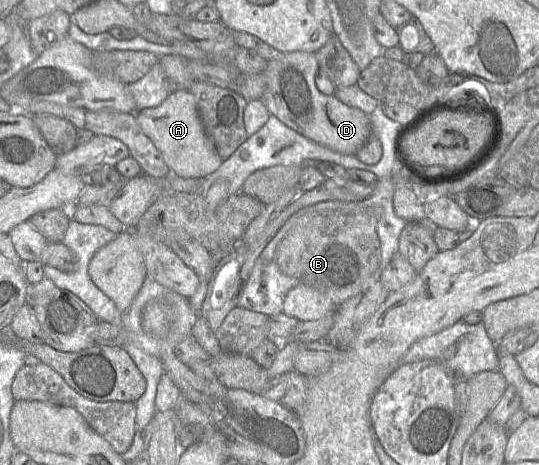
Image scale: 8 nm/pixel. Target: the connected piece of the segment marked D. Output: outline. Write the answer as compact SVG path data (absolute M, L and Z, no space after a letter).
M294 51L285 53L281 59L267 62L267 68L262 73L266 80L266 87L260 100L270 114L304 137L342 154L355 155L368 141L371 136L369 117L361 110L344 104L335 95L325 95L318 90L315 77L320 68L316 53Z

